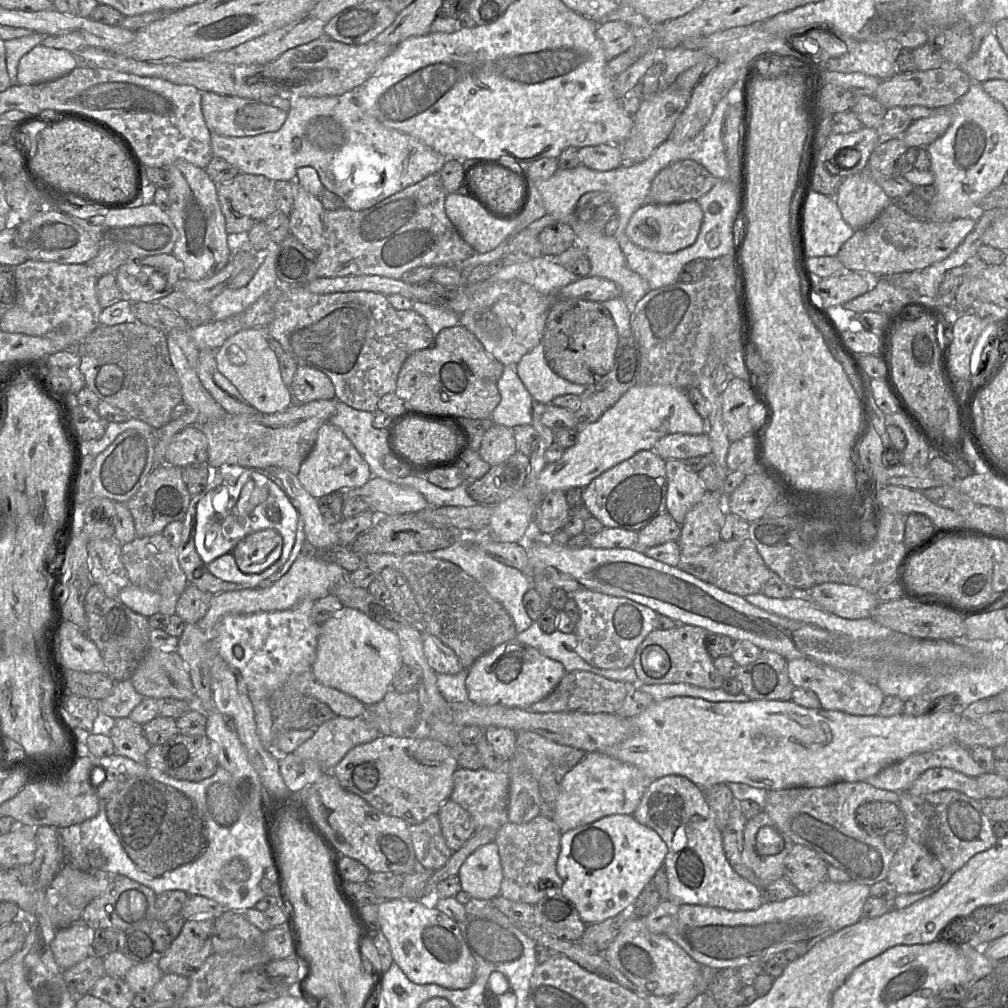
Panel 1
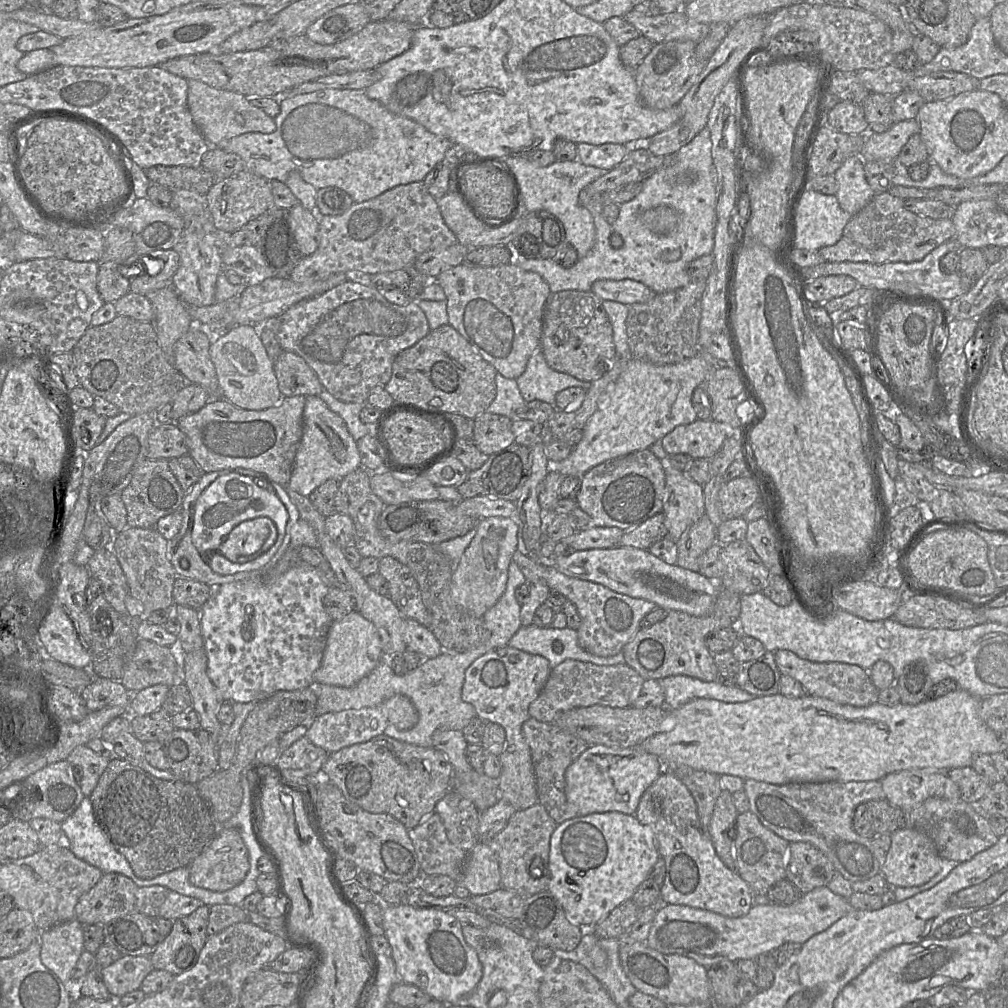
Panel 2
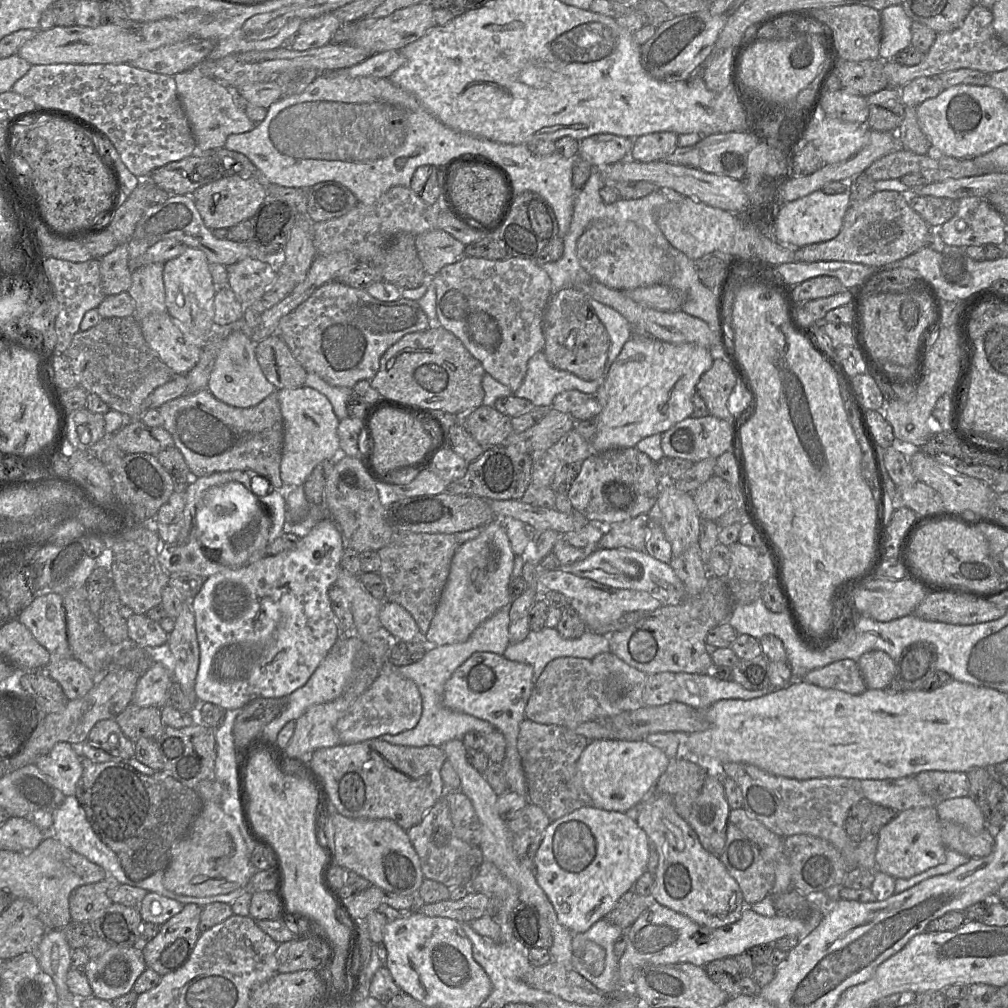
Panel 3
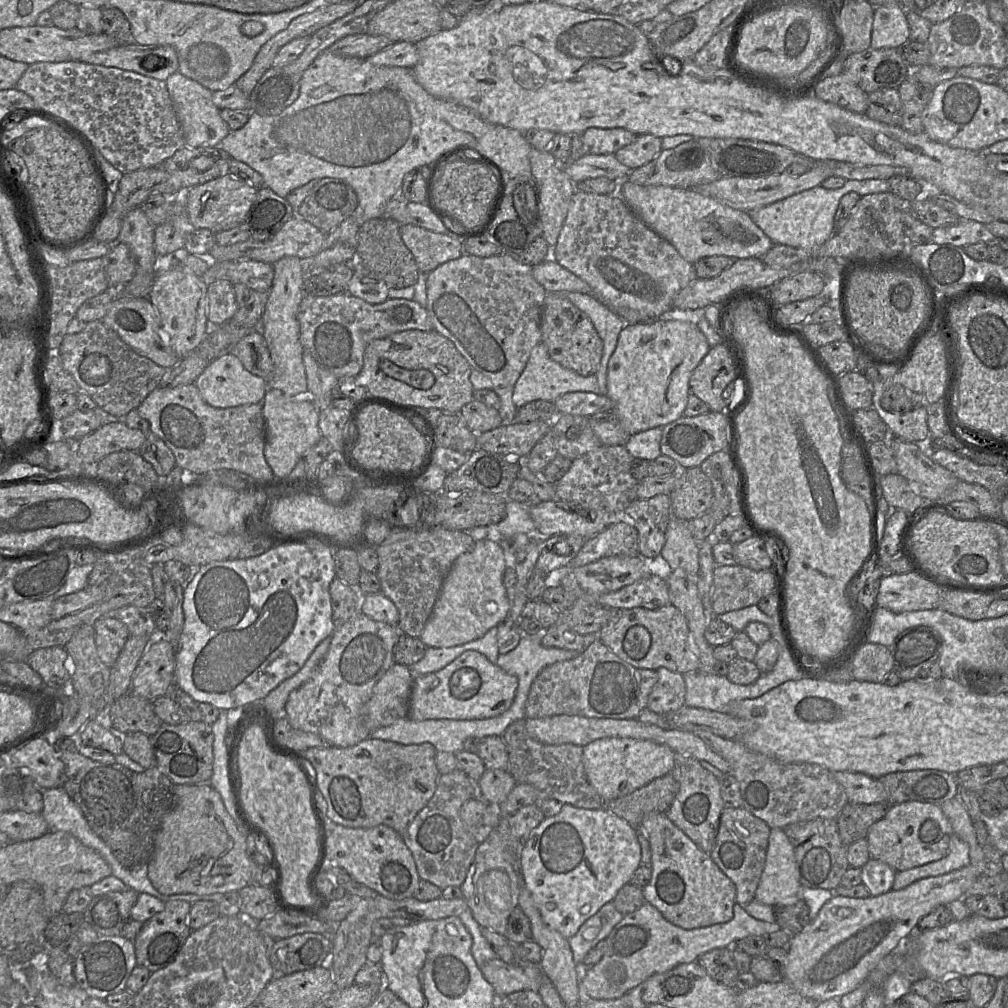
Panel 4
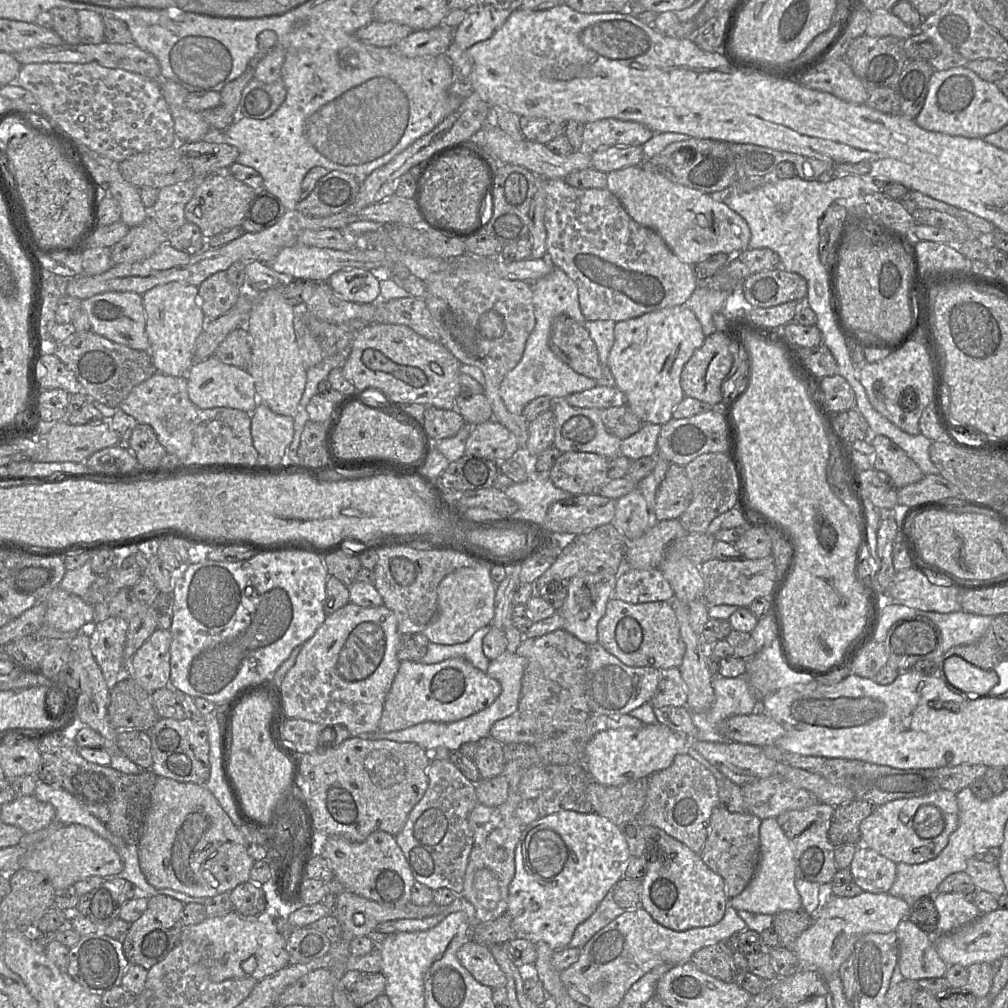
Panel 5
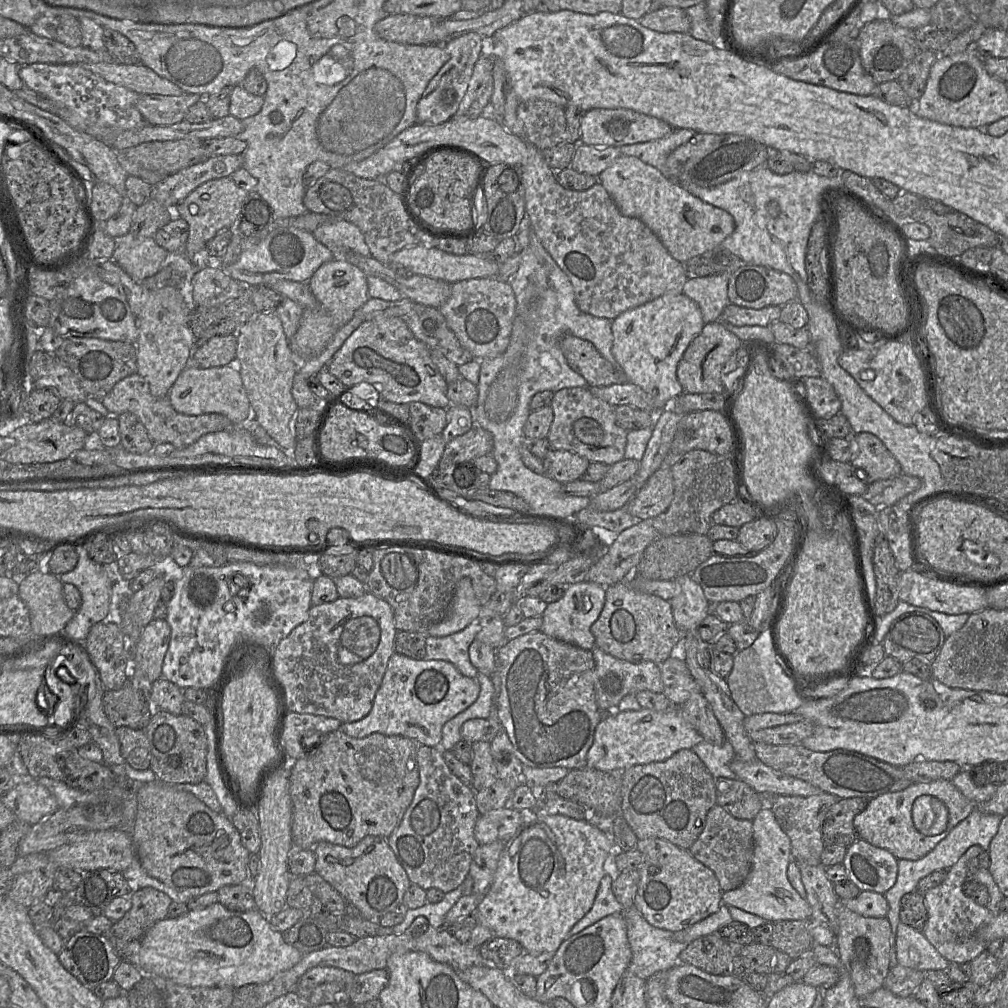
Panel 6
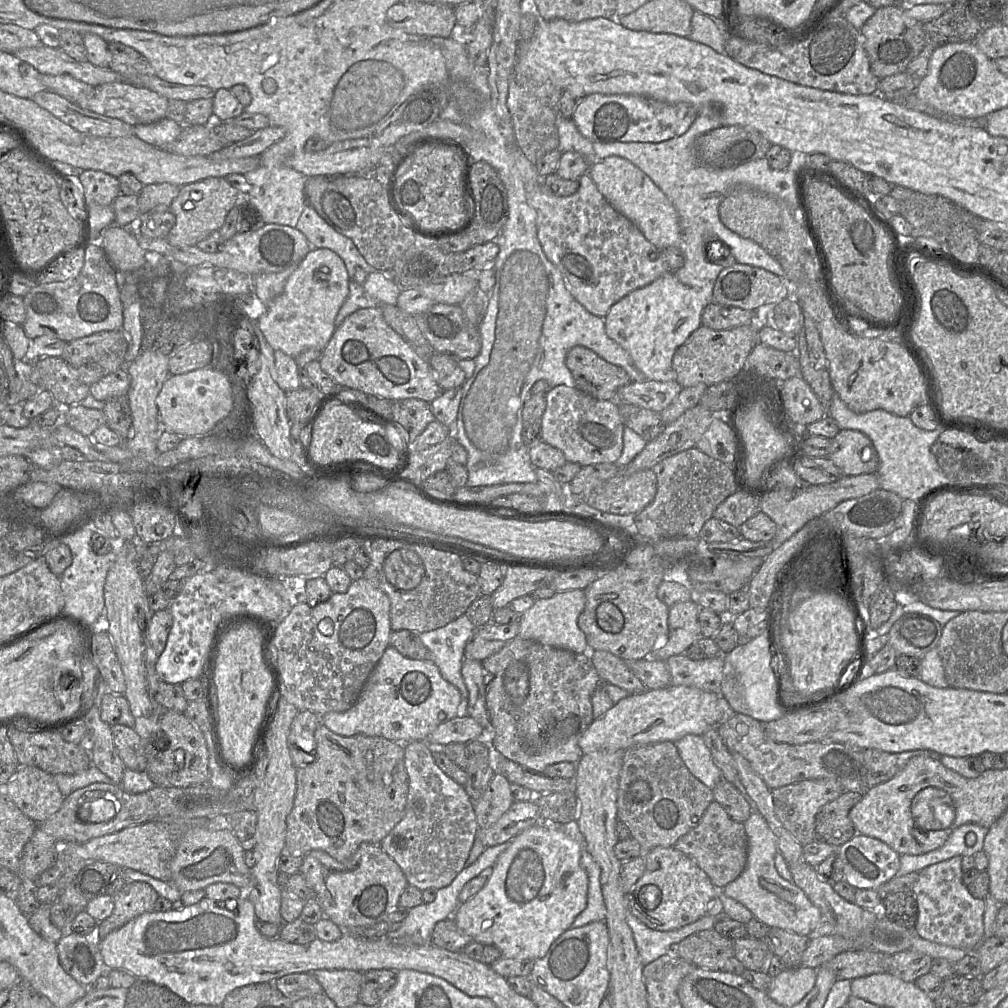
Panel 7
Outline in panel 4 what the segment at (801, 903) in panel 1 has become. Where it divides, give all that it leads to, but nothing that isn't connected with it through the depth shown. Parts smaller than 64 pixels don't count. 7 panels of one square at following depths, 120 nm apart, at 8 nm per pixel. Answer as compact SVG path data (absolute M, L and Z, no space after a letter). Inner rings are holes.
M645 902L638 910L625 915L605 938L607 949L603 957L598 963L587 969L579 981L581 996L588 996L598 1000L620 998L626 992L645 982L654 974L670 971L684 963L696 962L701 955L710 950L716 948L732 948L737 941L745 937L765 937L771 932L780 929L776 922L768 923L755 919L737 902L733 907L733 912L734 916L728 922L695 929L684 929L669 922L657 908Z

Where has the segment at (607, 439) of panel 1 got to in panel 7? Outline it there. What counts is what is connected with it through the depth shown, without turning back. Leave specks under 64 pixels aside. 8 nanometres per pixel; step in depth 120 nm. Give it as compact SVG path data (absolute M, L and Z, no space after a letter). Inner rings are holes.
M668 272L613 304L605 316L605 329L608 336L628 352L633 364L648 380L674 381L677 380L672 362L674 353L702 326L704 308L698 293L683 284L673 272Z

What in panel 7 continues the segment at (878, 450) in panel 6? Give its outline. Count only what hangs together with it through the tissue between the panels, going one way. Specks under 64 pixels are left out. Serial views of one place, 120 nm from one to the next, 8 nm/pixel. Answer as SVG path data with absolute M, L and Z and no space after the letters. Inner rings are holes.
M840 430L831 439L828 458L842 471L843 476L876 473L878 453L872 441L860 431Z

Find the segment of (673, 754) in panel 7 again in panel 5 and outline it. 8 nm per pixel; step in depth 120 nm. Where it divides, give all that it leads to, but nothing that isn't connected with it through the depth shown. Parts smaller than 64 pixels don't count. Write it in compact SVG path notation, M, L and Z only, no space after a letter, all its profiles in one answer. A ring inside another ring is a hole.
M681 753L668 768L648 777L646 801L636 821L663 830L699 854L707 839L712 810L718 805L717 779L689 754Z

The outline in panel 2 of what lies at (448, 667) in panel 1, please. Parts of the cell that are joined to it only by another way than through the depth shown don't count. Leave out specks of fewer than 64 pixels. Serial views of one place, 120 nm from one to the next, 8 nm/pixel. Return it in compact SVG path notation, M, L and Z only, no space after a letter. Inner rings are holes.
M404 618L403 640L410 649L425 659L432 659L443 653L443 649L430 629L416 620Z

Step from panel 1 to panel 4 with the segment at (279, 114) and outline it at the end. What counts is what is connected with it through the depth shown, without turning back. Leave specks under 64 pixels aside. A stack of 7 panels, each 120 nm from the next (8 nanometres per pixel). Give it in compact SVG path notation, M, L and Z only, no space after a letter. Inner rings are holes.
M179 72L171 74L165 82L183 132L185 146L189 148L216 147L231 130L221 118L220 109L212 101L213 92Z

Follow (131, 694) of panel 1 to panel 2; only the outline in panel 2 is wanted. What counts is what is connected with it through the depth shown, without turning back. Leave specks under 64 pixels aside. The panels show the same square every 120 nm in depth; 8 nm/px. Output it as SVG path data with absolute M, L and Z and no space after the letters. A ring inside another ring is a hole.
M93 677L91 683L80 693L89 711L107 706L130 706L131 693L120 681Z

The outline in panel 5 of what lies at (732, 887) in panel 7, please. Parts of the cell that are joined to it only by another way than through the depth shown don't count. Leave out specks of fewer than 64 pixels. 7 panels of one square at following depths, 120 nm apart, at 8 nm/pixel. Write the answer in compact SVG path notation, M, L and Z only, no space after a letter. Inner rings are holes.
M776 818L761 821L760 859L754 877L748 886L737 896L729 900L729 905L737 911L746 910L758 914L775 914L802 908L802 898L795 887L795 858L791 840L785 835Z

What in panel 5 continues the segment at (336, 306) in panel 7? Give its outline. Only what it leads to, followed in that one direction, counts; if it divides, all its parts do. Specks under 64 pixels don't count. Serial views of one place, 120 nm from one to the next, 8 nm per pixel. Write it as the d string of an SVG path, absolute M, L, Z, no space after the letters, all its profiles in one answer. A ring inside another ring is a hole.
M361 268L340 270L333 273L328 284L343 300L371 303L380 300L380 285L376 271Z

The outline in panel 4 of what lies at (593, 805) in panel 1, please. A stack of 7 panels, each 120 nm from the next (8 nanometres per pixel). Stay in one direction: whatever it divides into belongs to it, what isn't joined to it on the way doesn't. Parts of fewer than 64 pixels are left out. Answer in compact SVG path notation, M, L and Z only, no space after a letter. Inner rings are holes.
M603 738L583 747L583 764L589 783L604 801L628 795L652 780L671 773L676 753L650 740Z

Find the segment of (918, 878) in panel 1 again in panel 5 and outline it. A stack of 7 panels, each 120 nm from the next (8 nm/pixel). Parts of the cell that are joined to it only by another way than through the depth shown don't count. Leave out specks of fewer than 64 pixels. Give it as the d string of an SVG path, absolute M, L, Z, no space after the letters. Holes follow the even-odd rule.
M940 789L928 795L877 806L860 824L861 844L897 863L919 864L936 858L959 825L957 793Z

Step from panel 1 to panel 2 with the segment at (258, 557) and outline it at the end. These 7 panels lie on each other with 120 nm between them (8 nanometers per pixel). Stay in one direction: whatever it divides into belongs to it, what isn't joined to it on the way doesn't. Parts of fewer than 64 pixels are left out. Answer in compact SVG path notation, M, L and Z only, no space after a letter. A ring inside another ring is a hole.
M254 518L237 525L219 547L219 553L234 563L244 564L265 553L276 538L276 526L269 518Z

